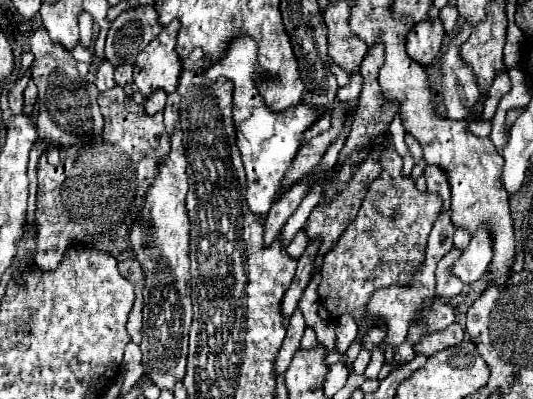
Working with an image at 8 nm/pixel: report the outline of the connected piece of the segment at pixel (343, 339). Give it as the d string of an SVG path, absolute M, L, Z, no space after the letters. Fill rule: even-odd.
M343 314L337 320L337 350L343 354L347 350L347 346L355 340L357 336L357 322L353 318L353 314Z

